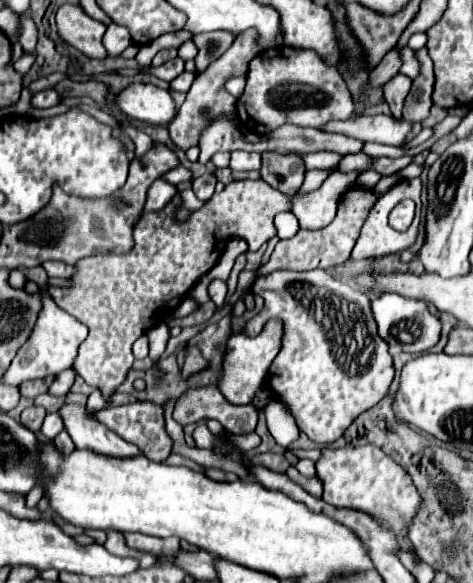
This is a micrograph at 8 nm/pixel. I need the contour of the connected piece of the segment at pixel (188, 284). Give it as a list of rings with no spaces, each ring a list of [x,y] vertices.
[[[363,152],[347,154],[333,170],[307,170],[301,188],[291,196],[283,194],[263,180],[231,182],[221,194],[215,194],[205,202],[201,210],[191,212],[185,222],[175,220],[175,210],[181,206],[181,198],[175,196],[163,210],[147,212],[141,216],[135,228],[135,244],[125,254],[97,254],[83,258],[75,264],[75,276],[71,288],[49,288],[49,296],[55,296],[55,304],[87,324],[89,336],[79,346],[73,368],[89,384],[95,386],[105,402],[111,400],[117,386],[123,384],[133,366],[133,342],[149,332],[155,322],[163,322],[169,308],[175,310],[195,282],[209,272],[221,258],[221,250],[231,236],[239,236],[249,244],[249,250],[259,250],[265,242],[277,236],[273,218],[279,212],[291,210],[291,200],[301,194],[315,192],[327,180],[331,172],[367,172],[375,170],[381,176],[391,176],[397,170],[411,164],[411,158],[373,158]]]

